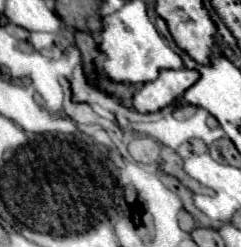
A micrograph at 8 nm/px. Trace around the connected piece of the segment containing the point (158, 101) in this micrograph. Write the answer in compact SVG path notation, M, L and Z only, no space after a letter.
M162 70L156 80L146 82L138 88L134 94L134 108L138 112L156 112L160 108L166 108L170 102L180 98L198 78L198 70Z

